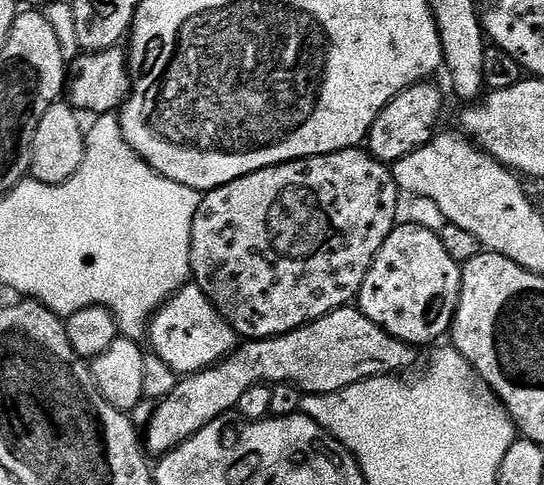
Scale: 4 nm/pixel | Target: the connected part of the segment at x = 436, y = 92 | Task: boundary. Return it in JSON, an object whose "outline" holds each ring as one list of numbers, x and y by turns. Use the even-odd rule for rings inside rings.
{"outline":[[425,80,407,86,401,94,394,96,394,100,390,100,390,104,386,104,386,108,382,108,366,139,369,154,380,162,391,164,402,160,402,156,410,156,410,152,422,148,433,138,437,129,435,126,440,122,440,113,444,110,444,94,434,83]]}

